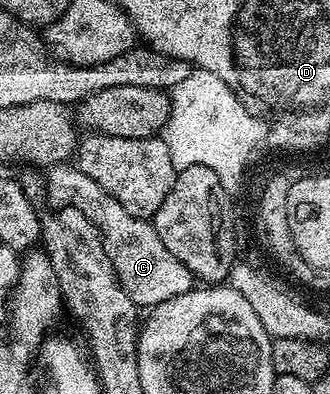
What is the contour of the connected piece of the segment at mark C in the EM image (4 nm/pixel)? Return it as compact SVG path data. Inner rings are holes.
M64 163L46 170L45 193L56 202L56 206L72 205L77 207L99 228L105 247L105 255L121 283L121 287L140 307L154 307L173 299L177 295L185 295L196 288L197 278L181 263L181 259L173 259L169 255L169 247L161 243L161 235L157 235L154 224L148 218L134 217L113 199L89 175L85 175L74 164Z

